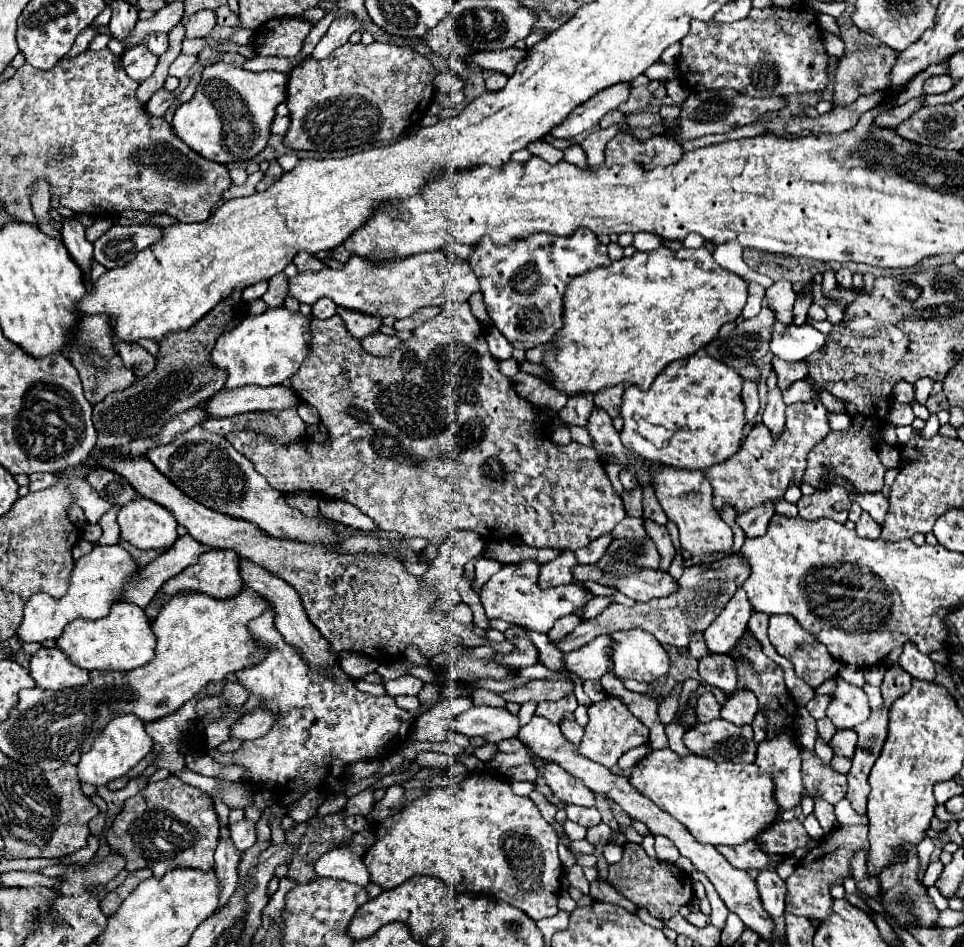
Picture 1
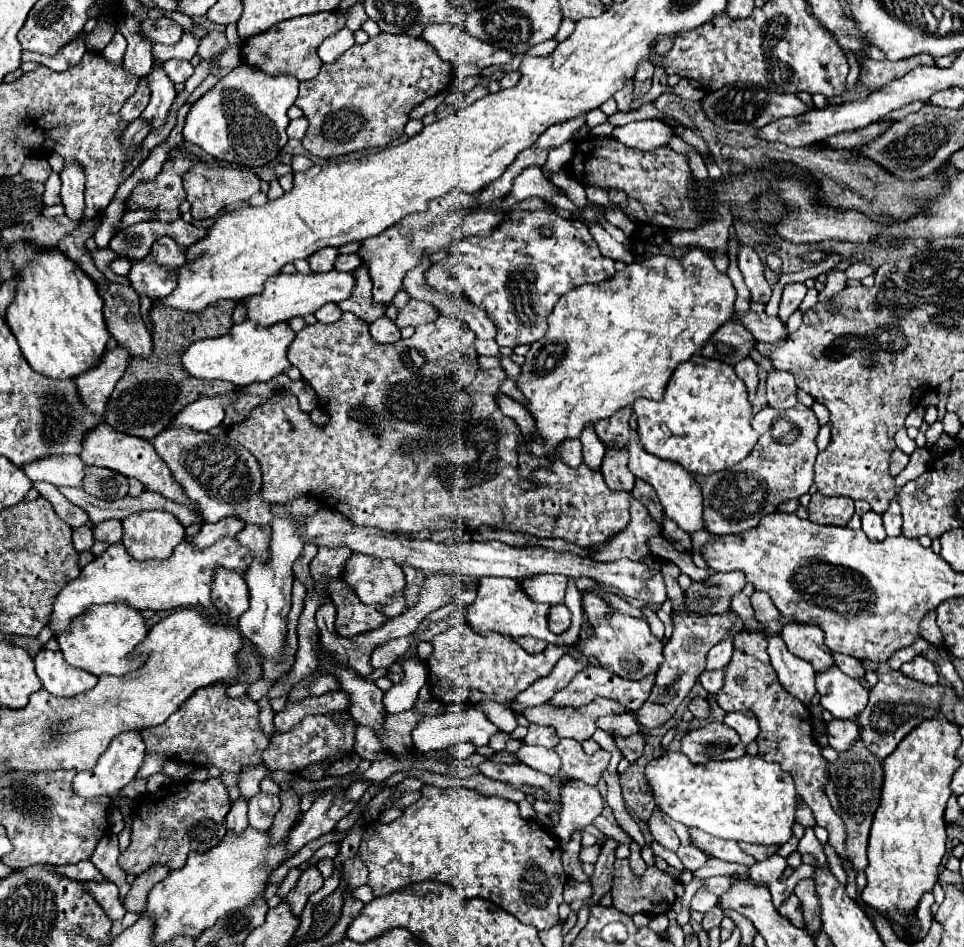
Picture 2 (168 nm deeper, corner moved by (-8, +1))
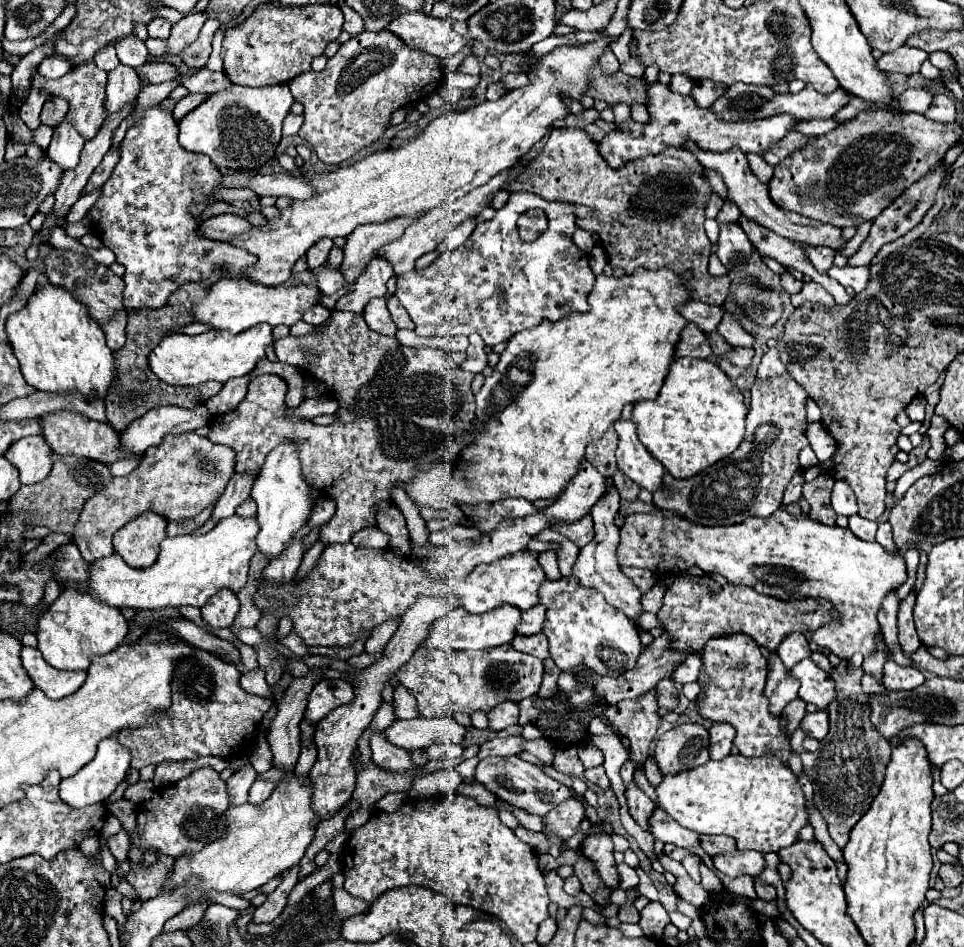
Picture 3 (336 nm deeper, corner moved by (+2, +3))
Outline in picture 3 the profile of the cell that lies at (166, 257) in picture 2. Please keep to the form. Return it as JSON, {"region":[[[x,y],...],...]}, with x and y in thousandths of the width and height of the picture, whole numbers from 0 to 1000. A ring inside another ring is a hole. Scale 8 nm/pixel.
{"region":[[[160,112],[151,116],[149,122],[131,139],[124,156],[124,169],[116,180],[112,192],[104,199],[102,213],[91,222],[91,232],[100,237],[108,260],[114,262],[120,268],[120,277],[131,283],[131,304],[127,310],[131,327],[168,325],[174,319],[174,313],[193,298],[212,298],[220,302],[228,294],[251,294],[253,285],[268,277],[266,270],[253,262],[210,251],[205,247],[212,230],[201,228],[197,224],[197,218],[222,215],[222,201],[228,196],[230,184],[224,175],[220,175],[216,165],[195,161],[185,152],[185,129],[178,125],[178,118]]]}

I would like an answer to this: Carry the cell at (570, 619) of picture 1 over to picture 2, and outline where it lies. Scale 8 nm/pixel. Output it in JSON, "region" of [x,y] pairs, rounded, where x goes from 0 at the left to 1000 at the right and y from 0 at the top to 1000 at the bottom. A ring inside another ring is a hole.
{"region":[[[577,638],[575,644],[571,644],[571,665],[575,669],[583,669],[585,665],[591,663],[591,657],[593,657],[591,653],[593,653],[591,644],[585,638]]]}

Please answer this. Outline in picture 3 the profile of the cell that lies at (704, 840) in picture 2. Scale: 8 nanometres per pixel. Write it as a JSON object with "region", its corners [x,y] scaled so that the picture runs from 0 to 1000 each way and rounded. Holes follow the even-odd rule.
{"region":[[[678,853],[676,862],[674,862],[674,879],[680,887],[687,889],[697,889],[705,895],[722,895],[724,891],[724,881],[701,870],[701,866],[697,866],[689,855]]]}

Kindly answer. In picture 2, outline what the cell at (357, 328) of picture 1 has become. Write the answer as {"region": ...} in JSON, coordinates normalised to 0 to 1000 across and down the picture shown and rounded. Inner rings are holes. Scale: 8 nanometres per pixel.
{"region":[[[373,281],[367,285],[367,291],[369,291],[369,302],[367,302],[367,308],[365,308],[365,315],[353,319],[351,323],[357,327],[357,329],[365,329],[369,332],[371,336],[376,336],[380,342],[386,342],[388,338],[396,336],[400,332],[400,323],[398,321],[390,321],[386,317],[386,302],[384,302],[384,291],[380,289],[380,283]]]}

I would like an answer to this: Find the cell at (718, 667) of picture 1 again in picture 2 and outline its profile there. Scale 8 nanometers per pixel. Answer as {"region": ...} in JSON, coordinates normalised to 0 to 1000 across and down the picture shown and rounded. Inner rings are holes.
{"region":[[[751,705],[730,707],[730,710],[726,712],[726,722],[728,722],[737,733],[743,733],[743,731],[751,724],[751,712],[753,712]]]}

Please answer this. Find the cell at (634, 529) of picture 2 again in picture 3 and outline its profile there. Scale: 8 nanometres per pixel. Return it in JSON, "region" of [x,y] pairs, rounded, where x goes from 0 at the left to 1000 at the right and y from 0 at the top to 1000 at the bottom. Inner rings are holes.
{"region":[[[813,536],[805,539],[799,547],[776,547],[768,553],[761,553],[761,555],[728,555],[728,553],[718,553],[718,549],[714,547],[707,547],[703,545],[701,541],[697,539],[678,539],[676,543],[654,543],[649,545],[649,551],[647,555],[643,558],[643,577],[641,577],[641,596],[643,598],[662,598],[662,600],[670,600],[674,604],[678,604],[683,610],[685,610],[685,604],[693,604],[697,600],[697,596],[703,600],[703,602],[714,602],[716,598],[724,598],[730,606],[747,606],[751,608],[755,615],[759,617],[772,617],[772,619],[778,619],[782,621],[784,625],[788,627],[795,627],[795,629],[803,629],[803,631],[809,631],[809,634],[832,634],[836,629],[842,629],[842,631],[855,631],[855,634],[861,634],[865,638],[865,642],[871,646],[873,655],[871,657],[865,657],[865,659],[859,659],[855,663],[851,663],[842,676],[849,680],[849,682],[857,682],[863,691],[867,691],[871,697],[878,697],[878,695],[884,695],[884,691],[892,688],[896,693],[905,691],[907,684],[909,684],[909,669],[915,672],[913,667],[913,659],[909,655],[909,646],[917,634],[917,629],[925,623],[929,623],[934,617],[938,617],[940,612],[940,596],[938,596],[938,587],[921,587],[921,583],[917,583],[917,579],[913,579],[913,574],[909,572],[894,572],[892,568],[888,568],[880,558],[871,558],[871,555],[855,555],[851,551],[844,551],[840,549],[838,545],[822,545],[817,543]]]}

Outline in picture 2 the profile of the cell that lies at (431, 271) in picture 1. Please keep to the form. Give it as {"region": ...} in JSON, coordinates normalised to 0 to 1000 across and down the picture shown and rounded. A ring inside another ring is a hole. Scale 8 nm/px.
{"region":[[[324,287],[324,289],[286,289],[274,300],[274,308],[261,313],[255,323],[257,323],[257,336],[263,338],[270,344],[282,344],[288,340],[297,340],[305,334],[317,334],[322,329],[328,329],[332,323],[340,319],[355,319],[365,313],[369,294],[367,287]]]}

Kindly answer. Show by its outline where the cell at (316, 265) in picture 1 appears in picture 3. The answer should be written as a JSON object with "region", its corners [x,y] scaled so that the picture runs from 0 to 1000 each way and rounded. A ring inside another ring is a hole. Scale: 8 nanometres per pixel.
{"region":[[[332,251],[332,253],[330,253],[330,256],[328,256],[320,266],[317,266],[322,285],[330,283],[332,279],[336,279],[336,277],[340,275],[340,266],[344,264],[344,260],[346,260],[346,256],[344,256],[342,251]]]}

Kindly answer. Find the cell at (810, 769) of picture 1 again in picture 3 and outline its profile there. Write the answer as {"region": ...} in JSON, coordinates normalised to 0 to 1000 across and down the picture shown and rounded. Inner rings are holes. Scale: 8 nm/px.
{"region":[[[772,669],[739,674],[730,680],[730,684],[724,691],[728,695],[728,705],[724,714],[724,754],[739,762],[757,765],[763,771],[761,788],[770,798],[793,798],[799,794],[817,807],[820,786],[807,767],[809,758],[797,752],[797,737],[793,733],[797,699],[790,693],[784,678]]]}

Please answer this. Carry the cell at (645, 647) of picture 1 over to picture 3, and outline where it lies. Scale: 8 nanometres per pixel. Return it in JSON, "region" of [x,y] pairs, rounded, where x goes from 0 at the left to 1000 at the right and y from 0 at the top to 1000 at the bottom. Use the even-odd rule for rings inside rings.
{"region":[[[583,608],[577,615],[564,610],[558,627],[560,638],[566,642],[562,667],[571,678],[571,693],[583,710],[608,703],[620,714],[643,714],[660,703],[666,688],[660,661],[647,650],[647,646],[635,642],[622,625],[616,621],[608,623],[598,608]]]}

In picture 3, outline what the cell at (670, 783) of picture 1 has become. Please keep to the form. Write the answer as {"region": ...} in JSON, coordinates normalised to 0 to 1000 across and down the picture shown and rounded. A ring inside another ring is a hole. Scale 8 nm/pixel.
{"region":[[[757,796],[745,805],[734,803],[718,815],[689,819],[680,838],[683,853],[703,870],[724,881],[753,881],[763,887],[766,898],[807,900],[824,891],[830,876],[838,870],[834,838],[824,815],[801,796],[788,800]]]}

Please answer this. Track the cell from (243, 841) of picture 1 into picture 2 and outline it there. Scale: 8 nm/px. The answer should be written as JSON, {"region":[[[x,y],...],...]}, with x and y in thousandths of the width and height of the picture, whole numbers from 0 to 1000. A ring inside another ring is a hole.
{"region":[[[268,836],[257,849],[257,872],[263,876],[278,876],[286,857],[290,855],[290,843],[284,838]]]}

